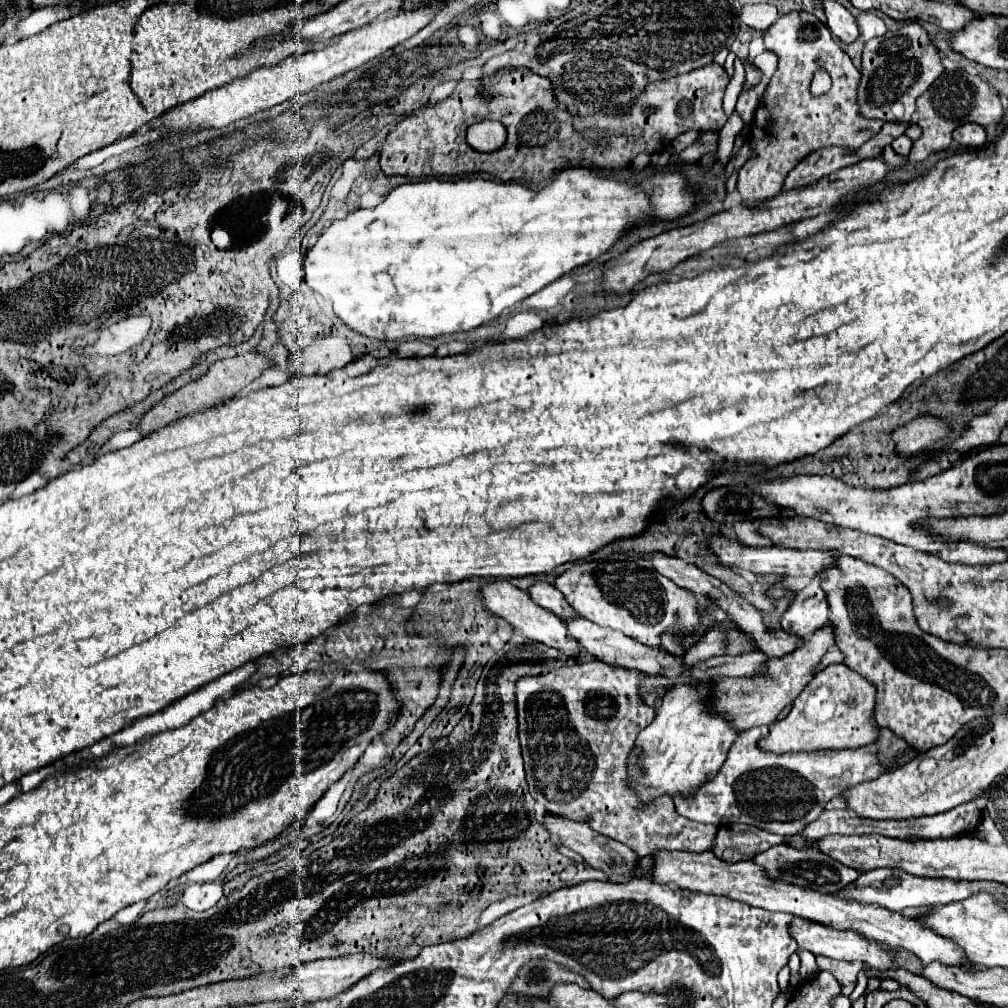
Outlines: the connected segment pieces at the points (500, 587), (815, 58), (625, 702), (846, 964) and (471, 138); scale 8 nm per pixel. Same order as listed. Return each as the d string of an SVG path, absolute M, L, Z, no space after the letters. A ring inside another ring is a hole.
M493 581L493 583L485 583L481 587L481 595L483 595L483 605L497 617L505 619L507 623L511 623L519 633L523 633L527 639L545 643L549 647L559 649L563 655L577 655L583 651L583 647L575 641L575 637L569 635L567 627L563 621L559 621L559 617L555 617L553 613L547 613L547 609L535 605L531 601L531 597L521 591L519 587L511 585L509 581Z
M789 11L779 17L763 37L765 47L779 55L779 67L751 123L753 155L739 169L737 191L745 205L755 205L755 201L767 201L767 197L781 193L783 179L805 155L829 145L859 149L859 145L877 135L883 125L879 119L871 121L859 115L857 87L861 73L855 69L849 55L833 41L827 25L813 13ZM819 67L829 71L833 85L829 93L813 97L809 93L809 83Z
M599 659L573 663L543 675L519 677L515 683L517 719L529 793L535 801L545 805L549 813L589 823L597 833L629 845L639 857L647 857L655 849L709 851L717 833L715 825L681 817L675 813L671 797L659 797L655 805L643 805L639 797L627 789L627 757L635 747L635 737L655 719L655 709L639 697L639 683L645 681L645 677L647 673L643 675L637 669L613 667Z
M817 957L817 965L821 971L829 971L837 977L837 981L843 987L843 995L851 995L857 983L857 973L861 971L863 963L859 961L835 961L835 959L827 959L827 957Z
M481 121L467 129L467 143L479 151L495 151L507 139L507 131L497 121Z

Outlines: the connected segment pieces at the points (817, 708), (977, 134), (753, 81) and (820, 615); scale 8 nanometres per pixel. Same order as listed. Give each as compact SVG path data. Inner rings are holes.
M843 663L827 665L799 693L789 715L769 725L769 733L759 741L759 749L771 753L819 751L819 749L859 749L877 739L871 725L875 707L875 685Z
M963 123L959 125L959 129L955 129L953 133L953 139L961 145L967 145L967 147L973 147L973 149L979 149L987 143L987 135L985 135L985 129L977 123Z
M743 61L743 67L745 67L745 83L743 83L743 91L749 91L753 89L759 81L761 81L761 69L757 69L753 63L749 61Z
M813 577L813 581L795 595L795 601L781 617L781 629L807 639L827 623L829 605L819 581L819 577Z

